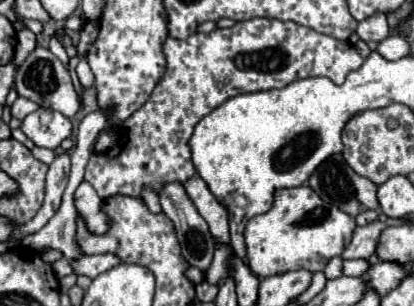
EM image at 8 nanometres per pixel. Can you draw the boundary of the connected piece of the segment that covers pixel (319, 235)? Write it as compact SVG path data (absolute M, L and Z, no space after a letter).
M301 185L295 189L283 189L283 191L275 193L273 207L263 215L255 215L245 227L249 269L257 277L269 277L269 275L285 273L291 269L307 269L311 273L323 271L327 261L335 255L341 255L341 251L349 245L353 229L355 229L355 219L351 215L343 213L339 207L325 203L309 185Z

